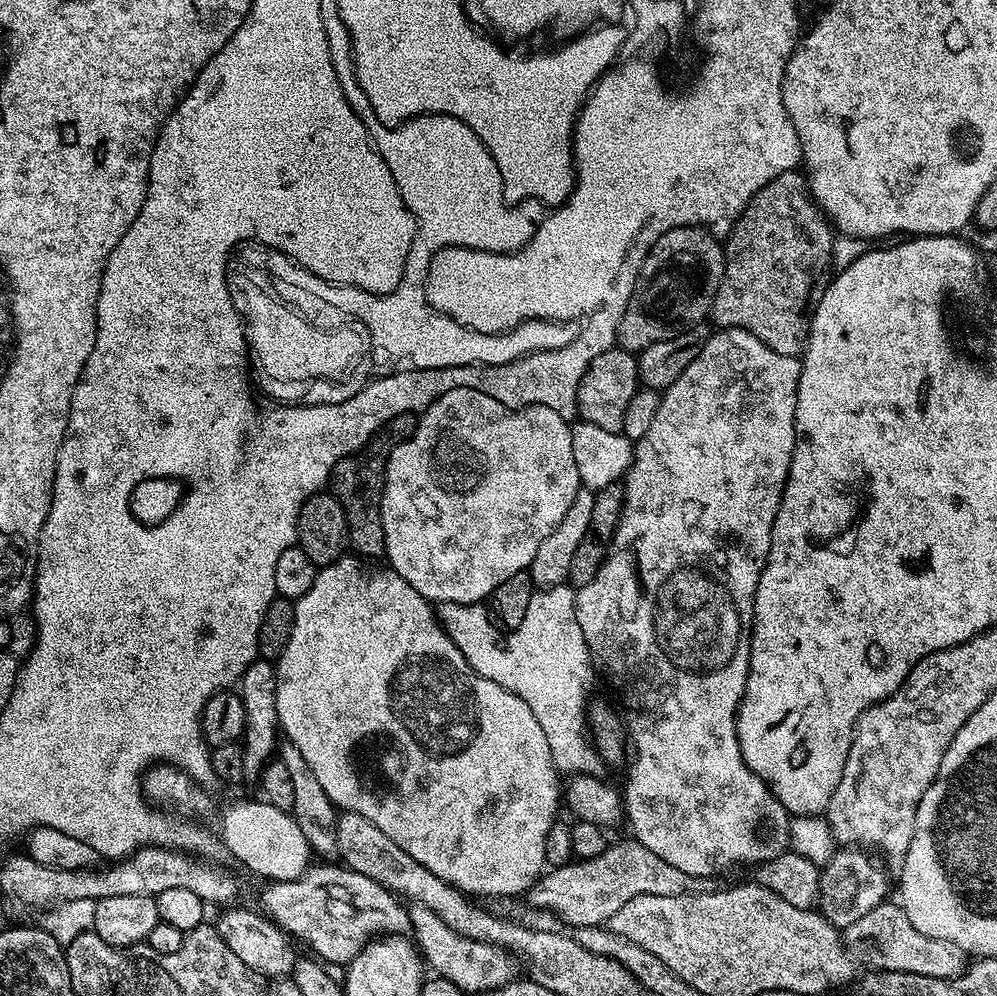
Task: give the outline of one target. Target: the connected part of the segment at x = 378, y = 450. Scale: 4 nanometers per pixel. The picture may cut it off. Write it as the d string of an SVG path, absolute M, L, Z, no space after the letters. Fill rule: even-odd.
M369 443L354 456L342 458L334 466L330 477L330 491L338 498L342 510L346 514L346 526L351 547L364 558L384 556L380 499L384 493L384 467L388 464L388 452L382 445L376 443Z

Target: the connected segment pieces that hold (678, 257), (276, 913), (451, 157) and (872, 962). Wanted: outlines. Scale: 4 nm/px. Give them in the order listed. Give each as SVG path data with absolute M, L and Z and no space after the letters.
M684 227L670 229L659 233L647 249L644 266L640 270L640 277L636 279L636 289L627 297L621 311L621 322L617 327L615 343L628 352L639 354L646 346L654 346L654 342L669 340L684 331L694 328L700 320L712 311L712 299L718 290L718 282L722 282L724 273L724 250L721 241L704 227Z
M332 862L321 864L324 864L321 868L309 867L296 880L269 883L268 889L260 896L259 907L263 915L274 921L276 927L287 932L289 937L305 940L317 952L315 955L323 961L328 960L329 965L344 966L355 959L373 938L413 931L409 909L403 908L399 904L401 901L387 888L347 866L335 868Z
M429 112L427 116L415 116L399 126L380 130L375 135L376 151L386 162L398 190L402 194L402 202L412 212L416 220L416 233L413 246L425 246L428 242L440 242L440 245L477 244L480 248L516 248L521 241L527 240L529 232L535 227L535 219L546 211L540 200L523 200L520 204L509 204L504 197L502 174L498 170L498 162L490 154L490 150L462 122L453 116Z
M896 902L874 906L870 914L865 914L858 918L858 922L842 930L842 939L861 965L869 964L869 969L882 972L913 972L948 980L962 974L970 963L970 957L962 950L962 946L954 946L954 942L946 942L942 938L930 938L930 934L922 934L922 930L915 928L914 922L906 918L903 907Z

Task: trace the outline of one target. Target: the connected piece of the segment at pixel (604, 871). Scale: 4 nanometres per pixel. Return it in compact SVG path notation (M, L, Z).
M634 838L621 844L613 843L598 858L563 864L560 868L545 871L540 879L528 889L526 899L536 910L552 912L561 921L577 928L595 928L603 925L630 898L642 894L655 896L685 896L687 892L710 892L714 884L703 876L691 876L678 866L670 866L658 858L654 850L648 850Z

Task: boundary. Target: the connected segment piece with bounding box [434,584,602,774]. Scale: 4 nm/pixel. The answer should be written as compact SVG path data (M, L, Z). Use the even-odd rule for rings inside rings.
M568 584L533 591L526 618L508 636L484 636L484 620L476 616L468 628L467 604L436 604L436 619L454 646L462 650L462 658L482 678L498 682L510 694L518 694L546 733L550 754L557 769L564 774L596 774L602 761L590 735L586 719L589 707L588 683L594 677L592 656L576 617L576 589Z

